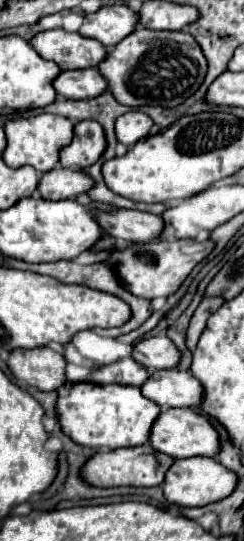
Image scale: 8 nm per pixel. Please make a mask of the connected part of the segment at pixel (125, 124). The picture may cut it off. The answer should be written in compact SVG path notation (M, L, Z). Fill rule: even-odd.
M129 111L129 113L121 115L115 121L115 137L117 137L119 143L131 147L141 137L149 135L151 127L153 127L153 121L145 113L141 113L141 111Z

